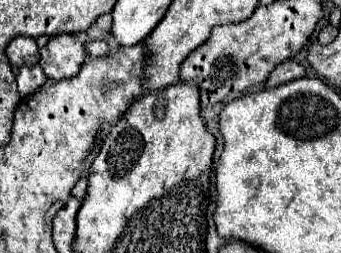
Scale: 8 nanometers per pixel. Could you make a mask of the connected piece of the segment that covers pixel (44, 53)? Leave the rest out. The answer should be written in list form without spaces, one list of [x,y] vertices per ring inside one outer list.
[[[72,34],[50,38],[48,46],[40,48],[40,66],[50,80],[66,80],[80,72],[86,58],[84,42]]]

